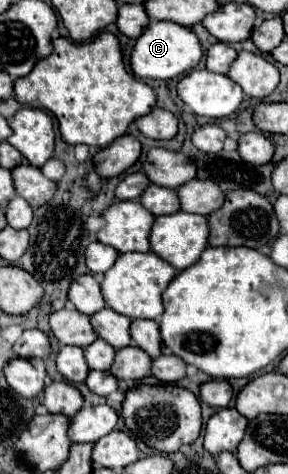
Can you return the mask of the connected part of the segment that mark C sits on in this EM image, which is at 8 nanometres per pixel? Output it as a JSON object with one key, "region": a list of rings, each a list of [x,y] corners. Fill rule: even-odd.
{"region":[[[152,21],[148,29],[138,37],[132,51],[132,71],[140,79],[174,79],[192,71],[202,59],[202,45],[196,33],[188,27],[170,21]]]}

